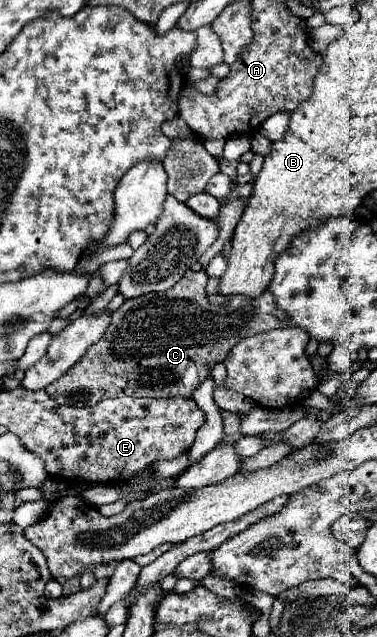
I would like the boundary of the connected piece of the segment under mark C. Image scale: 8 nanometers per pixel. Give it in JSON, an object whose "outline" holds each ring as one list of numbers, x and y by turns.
{"outline":[[188,271,184,277,166,293,148,293,136,299,130,299,120,305,120,309,114,311,112,323,106,329,104,337,84,353,84,357,64,373,64,377,56,379,52,385,46,387,50,397,68,407,92,407,100,399,114,399,124,395,134,397,190,397,192,391,210,375,212,365,218,361,224,361,230,349,252,335,278,329,278,327,290,327,288,315,282,313,282,309,276,305,270,291,264,291,258,297,244,297,244,295,230,295,228,305,212,305,206,299,204,287,206,287,206,273,204,271]]}

